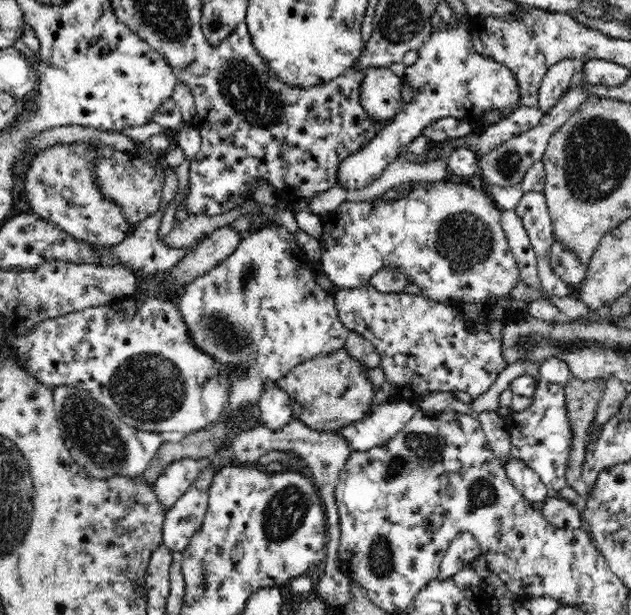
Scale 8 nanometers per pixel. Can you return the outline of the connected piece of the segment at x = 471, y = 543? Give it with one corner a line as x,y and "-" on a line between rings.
462,532
448,548
438,578
452,578
462,572
474,558
480,556
480,544
470,532

